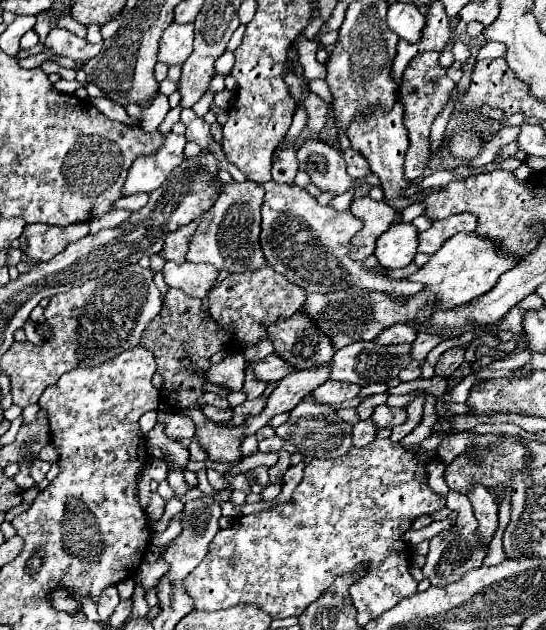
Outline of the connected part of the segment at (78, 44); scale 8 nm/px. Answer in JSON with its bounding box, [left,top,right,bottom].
[19,28,99,68]

